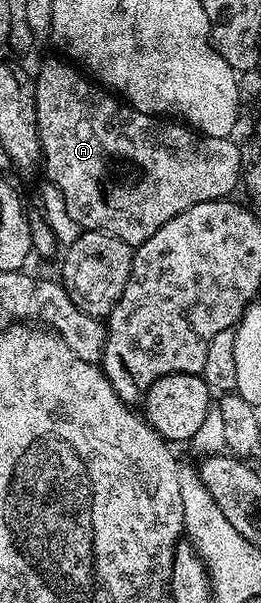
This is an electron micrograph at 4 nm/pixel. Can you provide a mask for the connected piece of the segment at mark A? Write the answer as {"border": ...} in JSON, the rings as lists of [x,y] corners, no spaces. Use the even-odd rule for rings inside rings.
{"border":[[[44,61],[37,76],[37,96],[35,99],[37,100],[37,128],[43,149],[41,170],[47,173],[46,181],[50,185],[56,186],[61,192],[61,196],[65,196],[65,208],[69,212],[69,216],[73,216],[73,220],[77,220],[77,224],[83,230],[103,230],[105,233],[119,237],[134,248],[140,246],[145,240],[149,240],[149,236],[153,236],[153,232],[157,232],[157,228],[161,228],[166,222],[173,220],[173,216],[185,212],[185,208],[193,208],[193,204],[201,204],[202,202],[218,202],[230,199],[234,195],[231,193],[235,189],[237,191],[240,189],[245,161],[243,162],[243,154],[239,151],[239,146],[235,140],[205,136],[178,121],[134,110],[127,105],[126,101],[120,100],[114,93],[108,92],[102,85],[96,84],[90,77],[80,73],[70,61],[58,61]]]}

